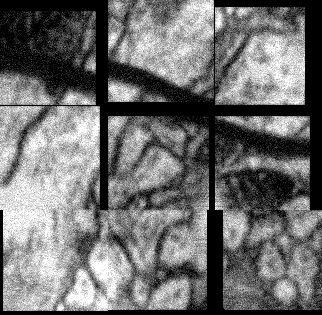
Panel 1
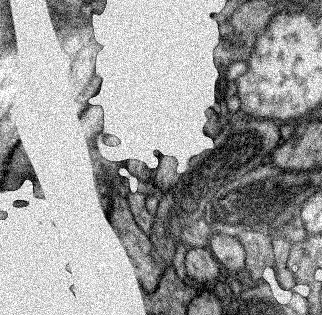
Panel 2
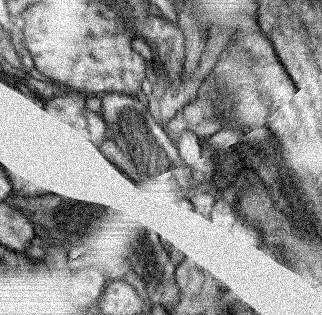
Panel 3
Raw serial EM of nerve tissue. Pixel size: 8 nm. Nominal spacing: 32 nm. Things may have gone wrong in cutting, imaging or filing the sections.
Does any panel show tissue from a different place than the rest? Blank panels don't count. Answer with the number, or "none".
none

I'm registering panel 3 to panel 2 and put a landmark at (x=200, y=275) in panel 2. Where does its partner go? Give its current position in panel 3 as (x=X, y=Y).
(x=123, y=312)

